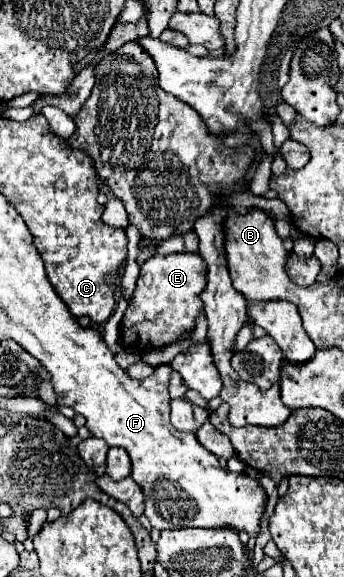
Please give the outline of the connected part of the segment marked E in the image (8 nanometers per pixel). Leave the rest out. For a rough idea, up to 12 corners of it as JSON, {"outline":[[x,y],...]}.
{"outline":[[150,257],[120,343],[162,349],[204,313],[206,263]]}

